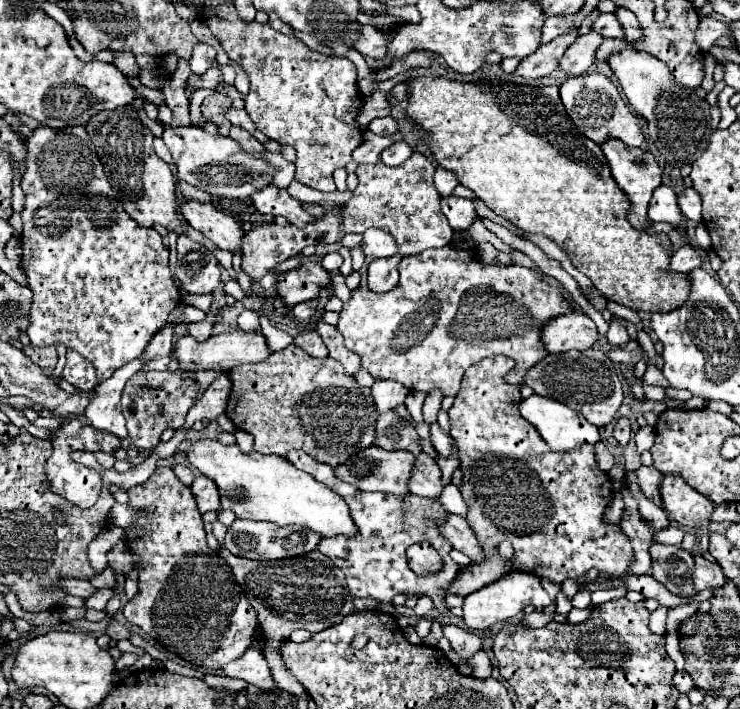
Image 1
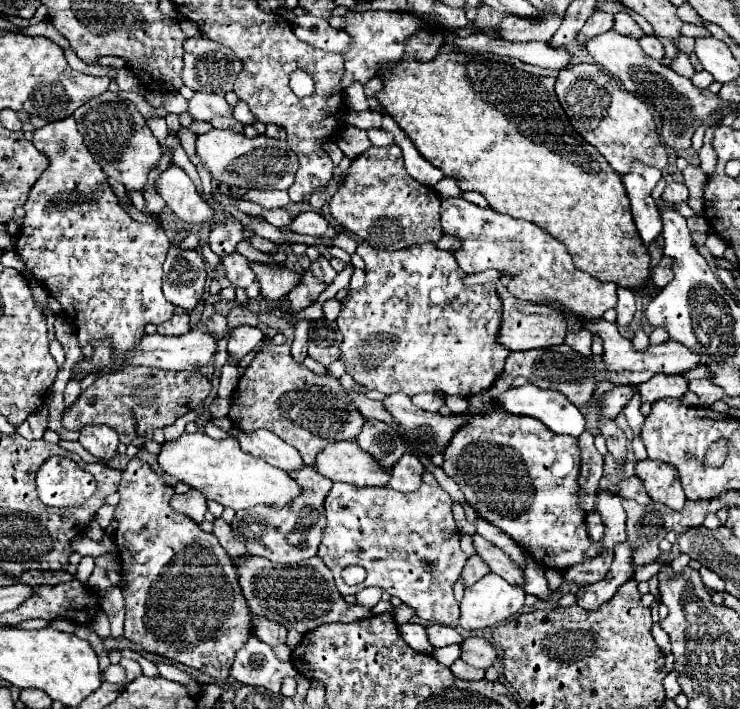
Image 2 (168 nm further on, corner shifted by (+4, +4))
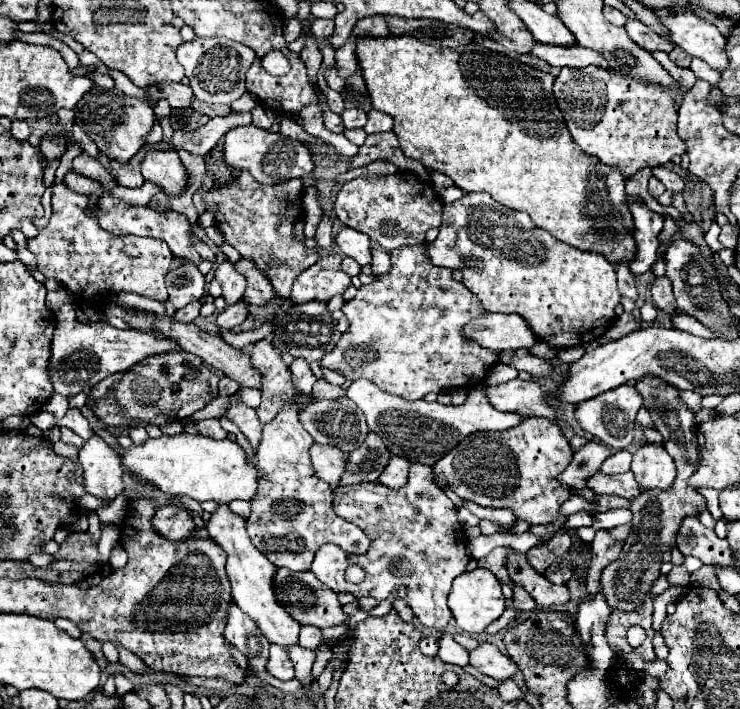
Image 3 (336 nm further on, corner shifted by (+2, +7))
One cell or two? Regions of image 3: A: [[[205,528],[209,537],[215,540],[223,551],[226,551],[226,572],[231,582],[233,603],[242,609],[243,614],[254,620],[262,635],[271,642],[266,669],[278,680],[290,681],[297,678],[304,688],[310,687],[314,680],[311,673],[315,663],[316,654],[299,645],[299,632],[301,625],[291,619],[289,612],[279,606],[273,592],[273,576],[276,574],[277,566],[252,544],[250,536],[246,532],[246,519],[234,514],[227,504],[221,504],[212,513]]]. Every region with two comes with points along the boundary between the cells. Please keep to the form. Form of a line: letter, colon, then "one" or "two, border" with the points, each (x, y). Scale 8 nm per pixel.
A: two, border (271, 643), (281, 644), (287, 649), (295, 676)

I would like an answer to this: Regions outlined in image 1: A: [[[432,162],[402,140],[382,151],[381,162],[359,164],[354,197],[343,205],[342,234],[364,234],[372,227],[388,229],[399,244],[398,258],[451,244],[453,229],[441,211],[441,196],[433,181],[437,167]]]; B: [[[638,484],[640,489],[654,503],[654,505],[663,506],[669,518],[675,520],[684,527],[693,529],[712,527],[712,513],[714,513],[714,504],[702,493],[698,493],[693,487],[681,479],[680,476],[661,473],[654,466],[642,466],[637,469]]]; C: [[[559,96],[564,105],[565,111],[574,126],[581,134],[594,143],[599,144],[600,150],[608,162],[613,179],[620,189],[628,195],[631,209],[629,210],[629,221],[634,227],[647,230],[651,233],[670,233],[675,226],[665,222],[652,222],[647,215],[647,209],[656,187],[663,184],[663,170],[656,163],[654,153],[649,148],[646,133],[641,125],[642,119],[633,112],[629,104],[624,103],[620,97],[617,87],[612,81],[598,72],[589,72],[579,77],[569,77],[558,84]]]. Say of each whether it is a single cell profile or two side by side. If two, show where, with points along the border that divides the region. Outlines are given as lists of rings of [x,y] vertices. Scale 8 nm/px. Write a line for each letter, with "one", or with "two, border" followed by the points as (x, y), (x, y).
A: two, border (415, 152), (402, 163), (395, 166), (387, 166), (381, 162)
B: two, border (665, 474), (659, 485), (660, 498), (663, 505)
C: two, border (598, 143), (606, 138), (614, 137), (619, 138), (630, 146), (648, 148)

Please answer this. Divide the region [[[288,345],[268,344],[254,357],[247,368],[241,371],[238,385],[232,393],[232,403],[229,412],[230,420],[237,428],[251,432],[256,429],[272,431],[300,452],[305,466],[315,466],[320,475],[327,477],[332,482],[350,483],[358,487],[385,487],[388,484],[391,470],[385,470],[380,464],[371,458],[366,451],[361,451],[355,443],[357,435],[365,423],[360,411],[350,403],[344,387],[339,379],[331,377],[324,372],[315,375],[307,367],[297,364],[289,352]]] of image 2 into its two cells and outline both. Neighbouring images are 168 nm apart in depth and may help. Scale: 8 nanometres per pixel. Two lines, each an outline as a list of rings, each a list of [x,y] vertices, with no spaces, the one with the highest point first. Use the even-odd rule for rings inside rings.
[[[268,344],[254,357],[247,368],[241,371],[238,385],[232,393],[232,403],[229,412],[230,420],[237,428],[243,431],[251,432],[256,429],[266,429],[272,431],[300,452],[301,459],[305,466],[315,466],[316,456],[321,453],[329,443],[339,441],[356,440],[357,435],[365,423],[360,411],[350,403],[346,396],[344,387],[339,379],[331,377],[324,372],[321,375],[315,375],[307,367],[297,364],[289,352],[288,345]]]
[[[355,440],[329,443],[315,460],[315,469],[320,475],[327,477],[332,482],[350,483],[358,487],[385,487],[388,484],[391,470],[385,470],[380,464],[371,458],[366,451],[357,447]]]

